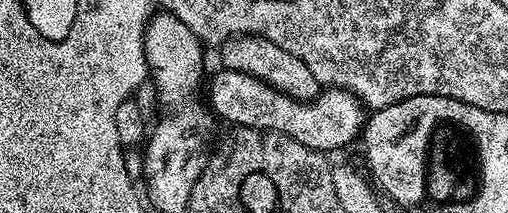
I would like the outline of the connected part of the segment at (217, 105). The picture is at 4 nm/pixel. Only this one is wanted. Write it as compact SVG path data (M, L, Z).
M222 68L218 72L213 78L208 78L207 104L220 120L222 117L223 120L230 121L230 126L282 133L303 143L303 147L311 147L326 155L332 154L332 149L341 149L344 145L351 144L356 137L358 140L362 136L367 120L366 106L346 89L325 87L313 100L301 101L243 71Z

